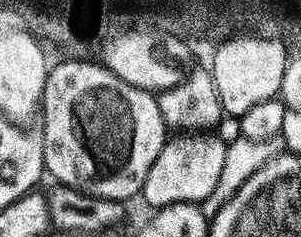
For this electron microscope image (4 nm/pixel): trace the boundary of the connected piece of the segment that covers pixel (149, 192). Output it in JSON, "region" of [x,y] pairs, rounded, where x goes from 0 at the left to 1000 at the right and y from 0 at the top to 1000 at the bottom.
{"region":[[[591,570],[578,591],[555,591],[532,629],[525,671],[505,696],[478,781],[468,797],[468,835],[505,869],[505,882],[528,882],[585,857],[664,857],[711,806],[728,772],[731,738],[744,705],[754,599],[731,595],[704,570]]]}

